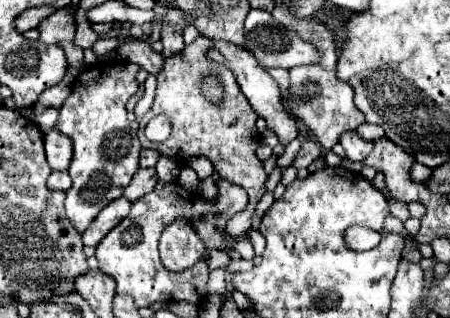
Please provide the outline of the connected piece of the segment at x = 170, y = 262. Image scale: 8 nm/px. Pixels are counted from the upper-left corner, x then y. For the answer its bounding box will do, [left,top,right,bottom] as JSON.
[159,217,205,273]

